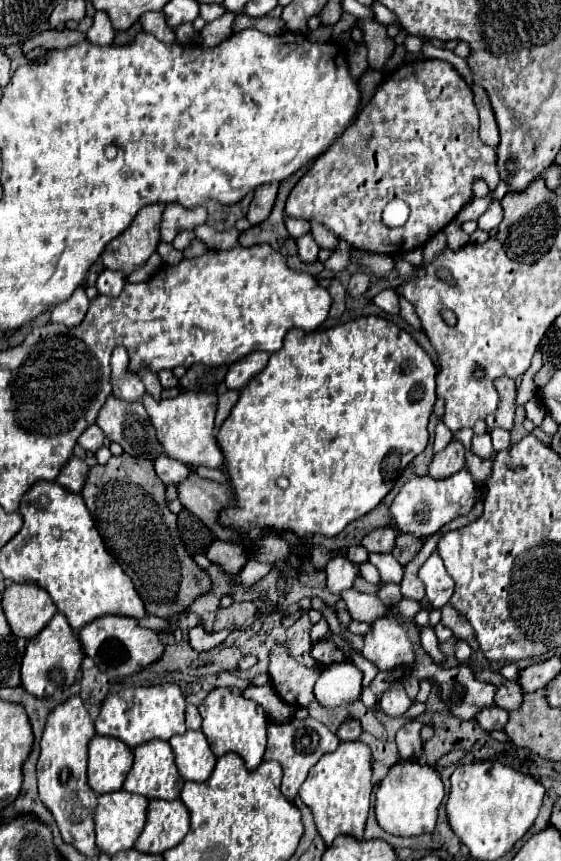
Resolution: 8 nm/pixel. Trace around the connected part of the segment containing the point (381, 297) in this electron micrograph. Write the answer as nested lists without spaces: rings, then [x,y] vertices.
[[[384,288],[384,290],[380,290],[376,296],[374,296],[374,304],[378,306],[378,308],[382,308],[384,312],[388,312],[388,314],[398,314],[398,296],[396,296],[396,292],[394,292],[394,288]]]

